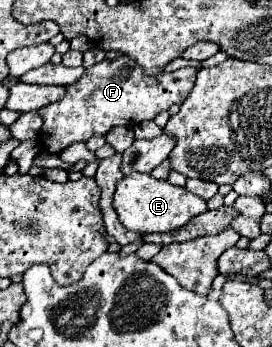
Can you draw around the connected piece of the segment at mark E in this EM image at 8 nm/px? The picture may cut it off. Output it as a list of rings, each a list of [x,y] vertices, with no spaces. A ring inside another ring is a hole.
[[[132,173],[116,185],[114,209],[120,215],[120,221],[126,229],[140,235],[146,233],[168,233],[184,227],[192,217],[208,211],[208,205],[202,197],[184,191],[184,187],[170,185],[168,181],[154,179],[148,173]]]

